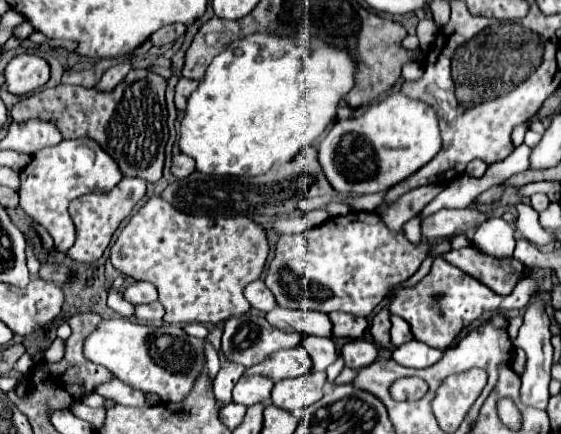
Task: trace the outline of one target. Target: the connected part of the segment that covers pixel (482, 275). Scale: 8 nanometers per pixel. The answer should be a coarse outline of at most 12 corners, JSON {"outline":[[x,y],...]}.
{"outline":[[473,244],[443,258],[501,296],[533,268]]}

